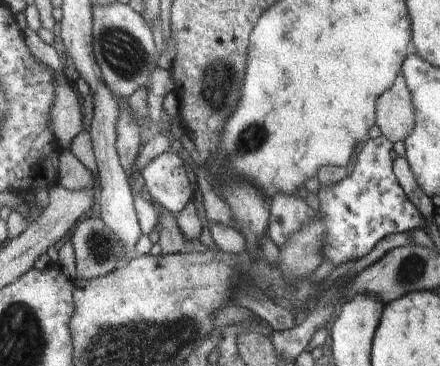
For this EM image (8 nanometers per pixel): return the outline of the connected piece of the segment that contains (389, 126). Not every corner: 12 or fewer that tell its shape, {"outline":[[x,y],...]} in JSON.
{"outline":[[401,74],[375,100],[374,124],[401,144],[413,128],[411,94]]}

